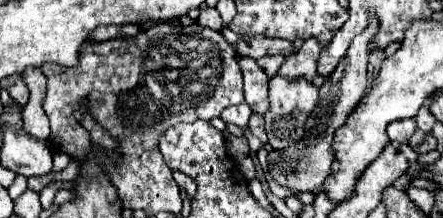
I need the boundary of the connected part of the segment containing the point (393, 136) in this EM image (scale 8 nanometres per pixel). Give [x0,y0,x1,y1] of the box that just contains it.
[388,118,416,144]

